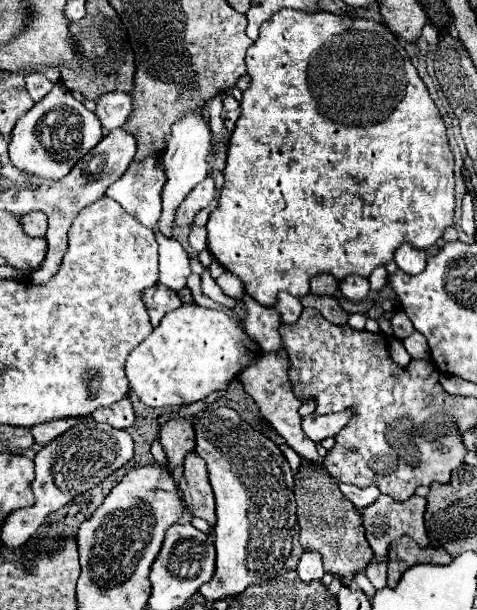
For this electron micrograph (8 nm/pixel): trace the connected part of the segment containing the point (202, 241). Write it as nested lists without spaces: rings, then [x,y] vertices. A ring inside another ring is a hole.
[[[192,227],[192,233],[190,233],[190,237],[188,237],[188,241],[190,241],[190,245],[194,247],[194,249],[198,249],[198,251],[202,251],[202,249],[206,249],[206,229],[204,227]]]

